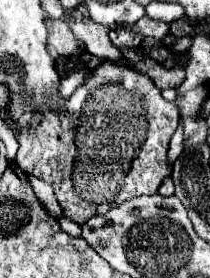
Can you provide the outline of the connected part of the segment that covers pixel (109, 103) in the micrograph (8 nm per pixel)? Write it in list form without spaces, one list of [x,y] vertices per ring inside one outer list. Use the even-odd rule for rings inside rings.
[[[112,61],[102,63],[92,71],[92,77],[78,87],[72,97],[64,105],[66,115],[56,115],[52,111],[46,113],[22,113],[18,119],[20,135],[18,135],[18,167],[52,185],[54,195],[68,217],[74,223],[86,223],[90,215],[104,215],[106,211],[122,205],[126,199],[138,195],[154,195],[166,175],[170,175],[168,165],[168,143],[178,127],[178,107],[174,103],[164,101],[160,89],[152,83],[148,75],[132,71],[128,67],[116,65]]]

